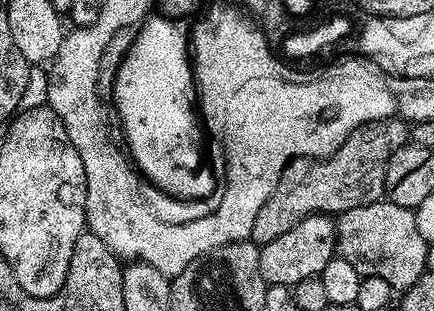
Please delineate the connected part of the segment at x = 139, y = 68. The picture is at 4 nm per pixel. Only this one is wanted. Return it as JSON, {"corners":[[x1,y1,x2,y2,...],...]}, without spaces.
{"corners":[[154,16,148,17,137,31,139,35,136,36,131,51,124,56,113,84,113,96,117,104,115,110,128,153,144,177,157,184,164,193,172,197,177,193,206,193,210,179,207,179,203,165,203,128,197,107,196,80,192,69,192,55,189,53,188,35,183,35,169,19]]}

